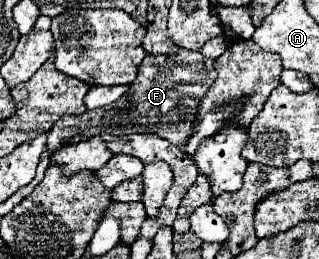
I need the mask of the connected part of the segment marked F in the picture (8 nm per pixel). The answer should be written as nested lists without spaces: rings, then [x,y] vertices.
[[[179,50],[177,54],[171,54],[171,56],[147,54],[139,66],[139,74],[135,82],[119,100],[95,110],[87,110],[81,116],[59,118],[53,124],[53,128],[47,132],[47,148],[57,150],[59,146],[67,144],[65,142],[67,132],[75,142],[87,140],[93,134],[101,134],[101,132],[107,132],[113,136],[153,132],[173,142],[175,146],[183,146],[183,142],[187,142],[195,126],[195,110],[199,106],[199,98],[203,98],[203,94],[207,92],[207,86],[215,80],[213,64],[215,60],[205,58],[201,52],[189,52],[189,50]]]

